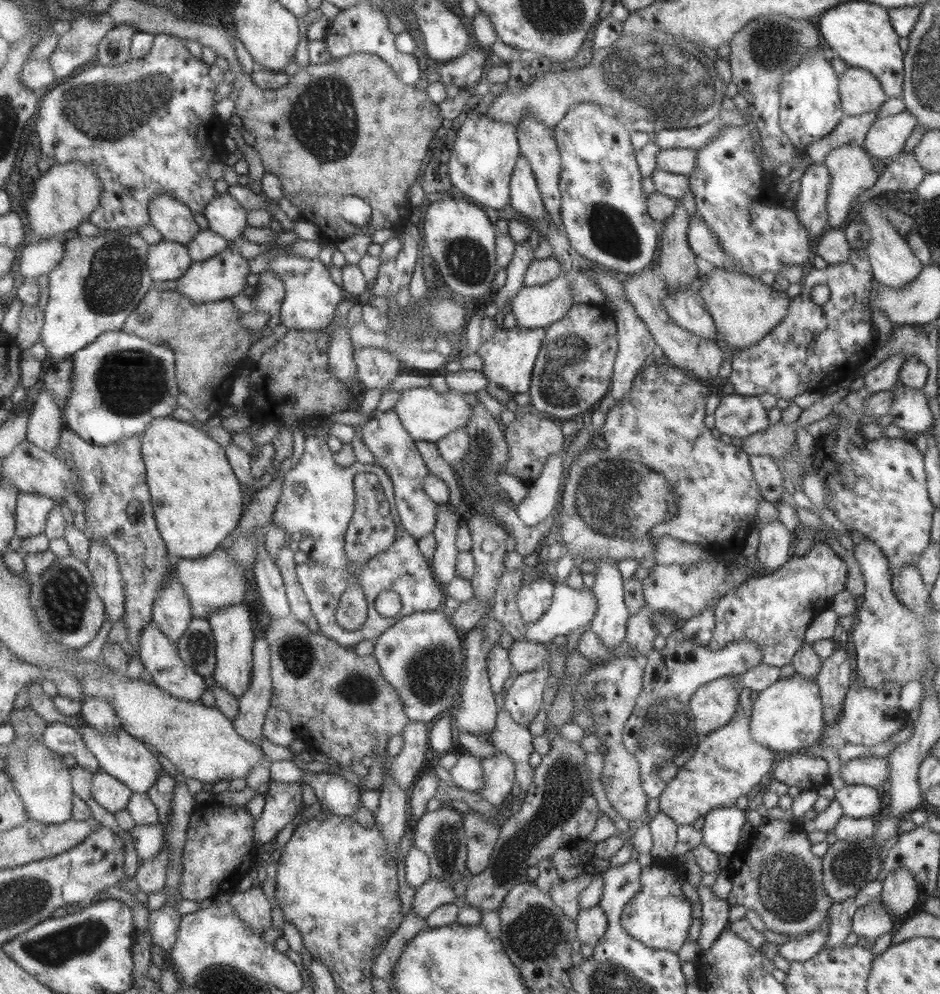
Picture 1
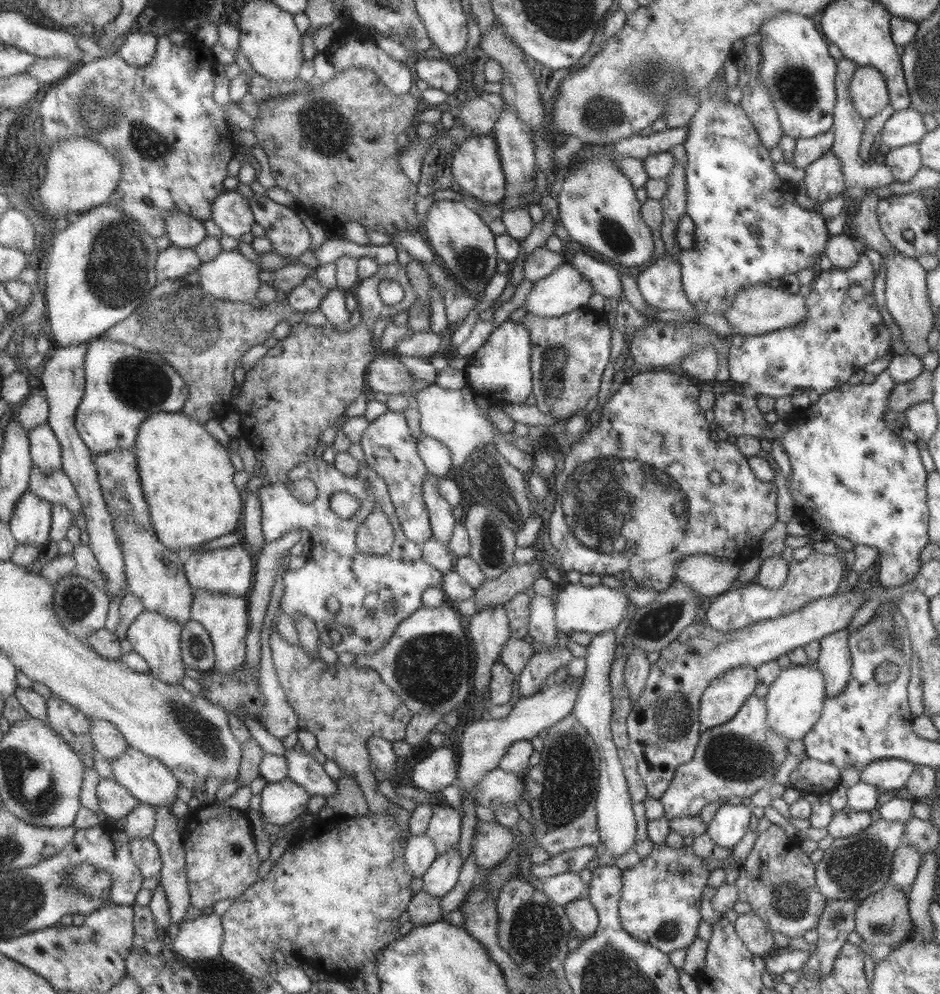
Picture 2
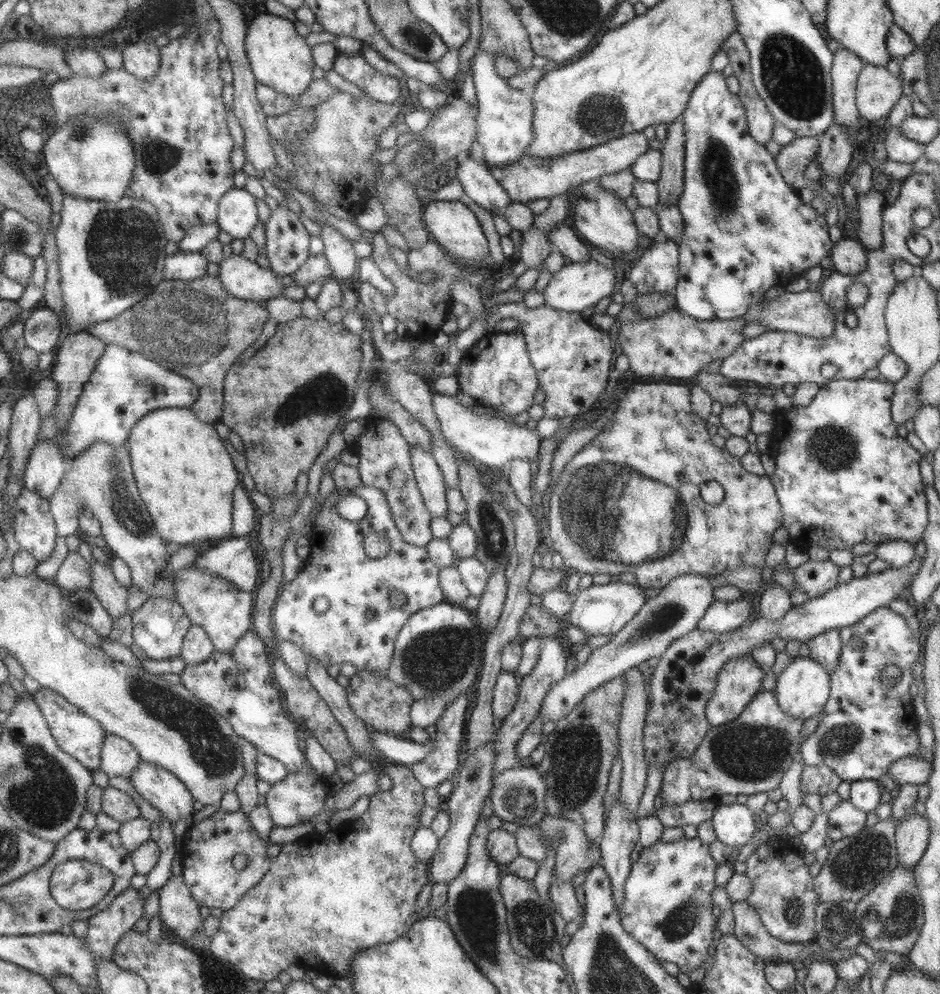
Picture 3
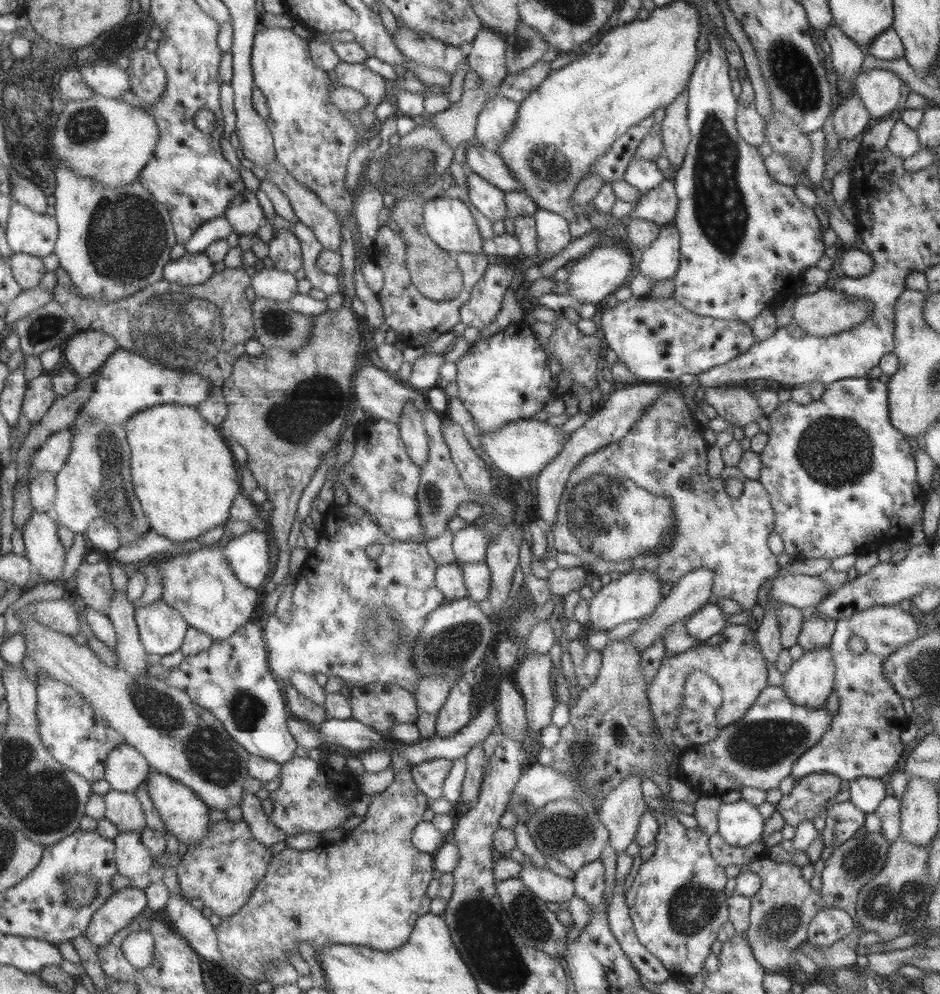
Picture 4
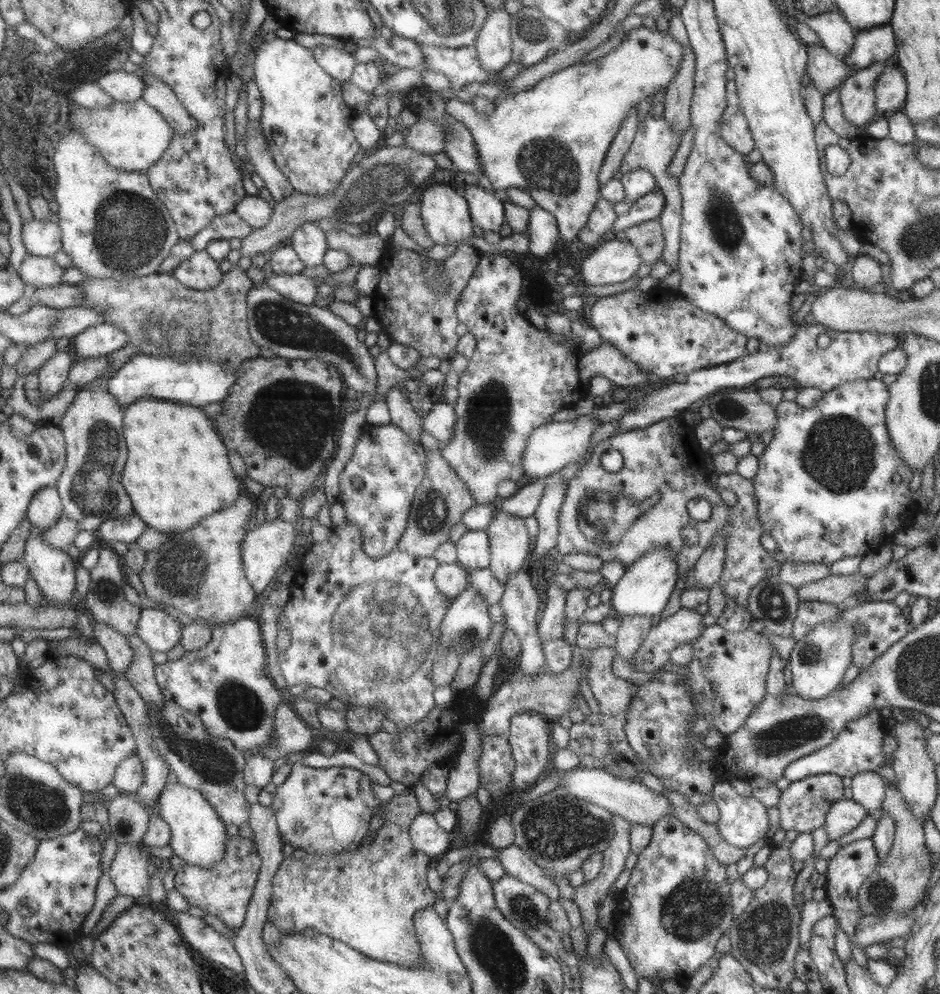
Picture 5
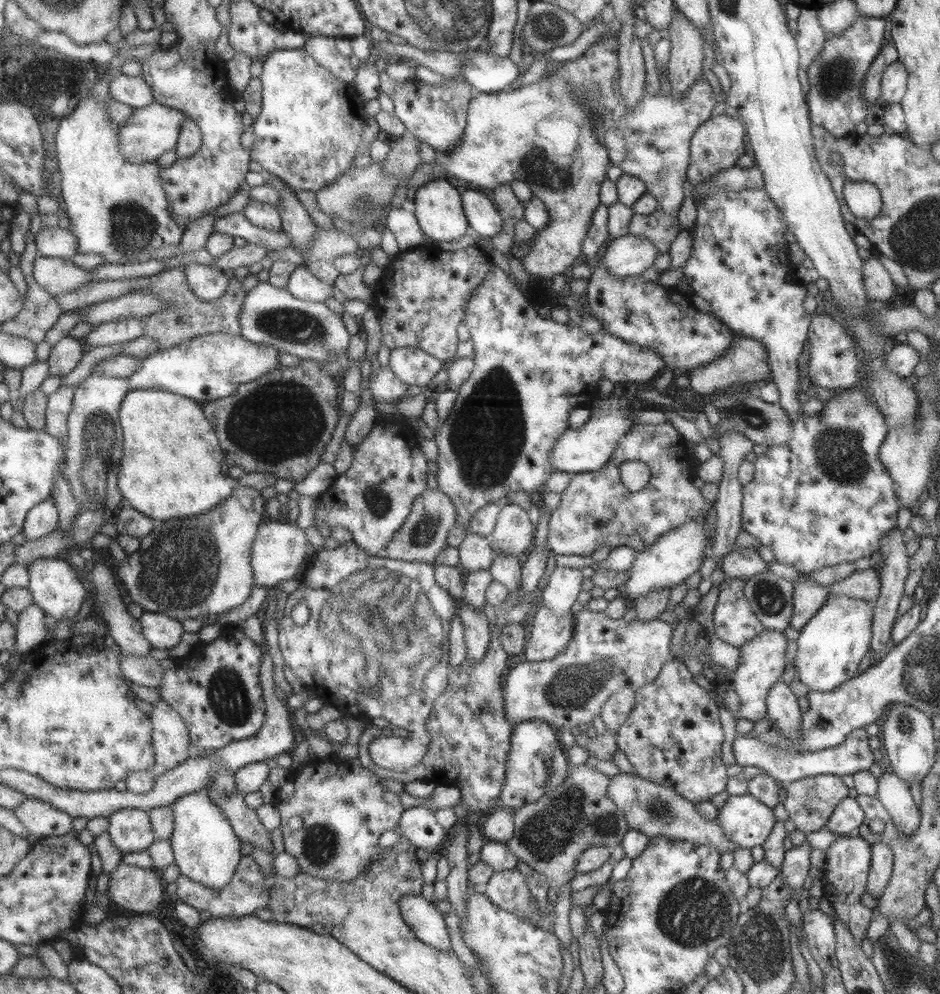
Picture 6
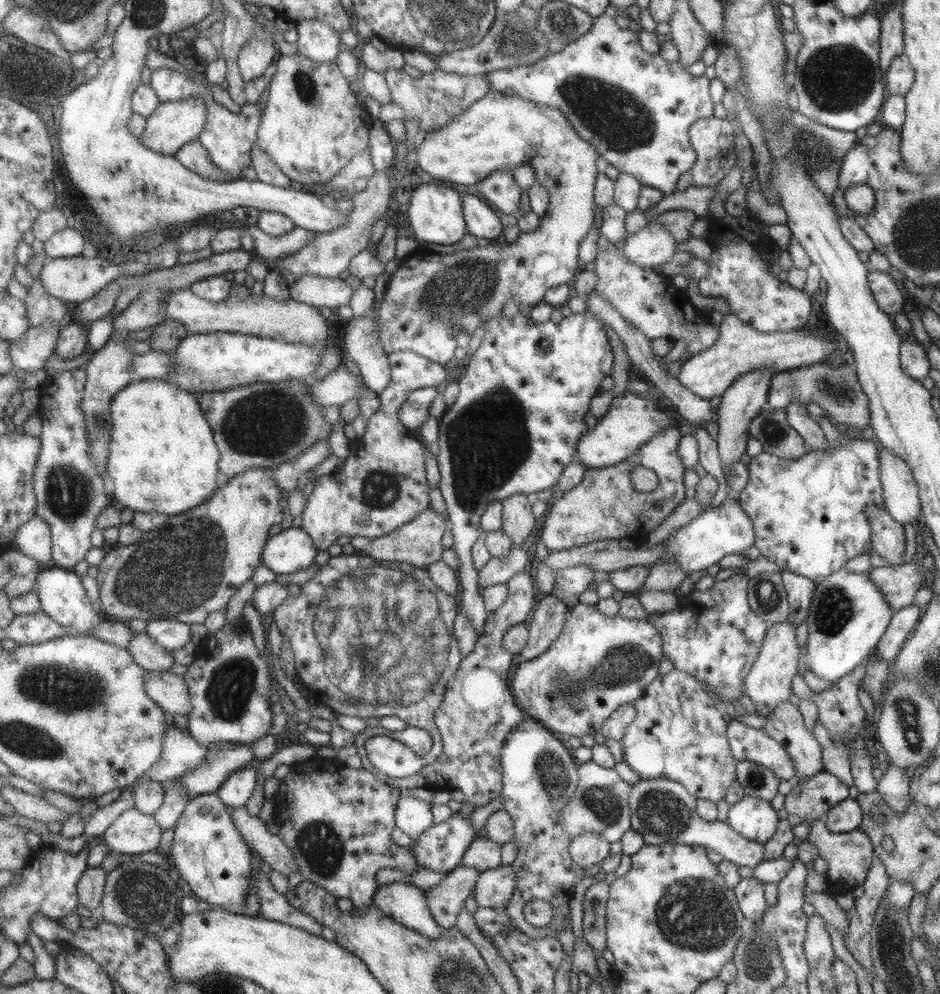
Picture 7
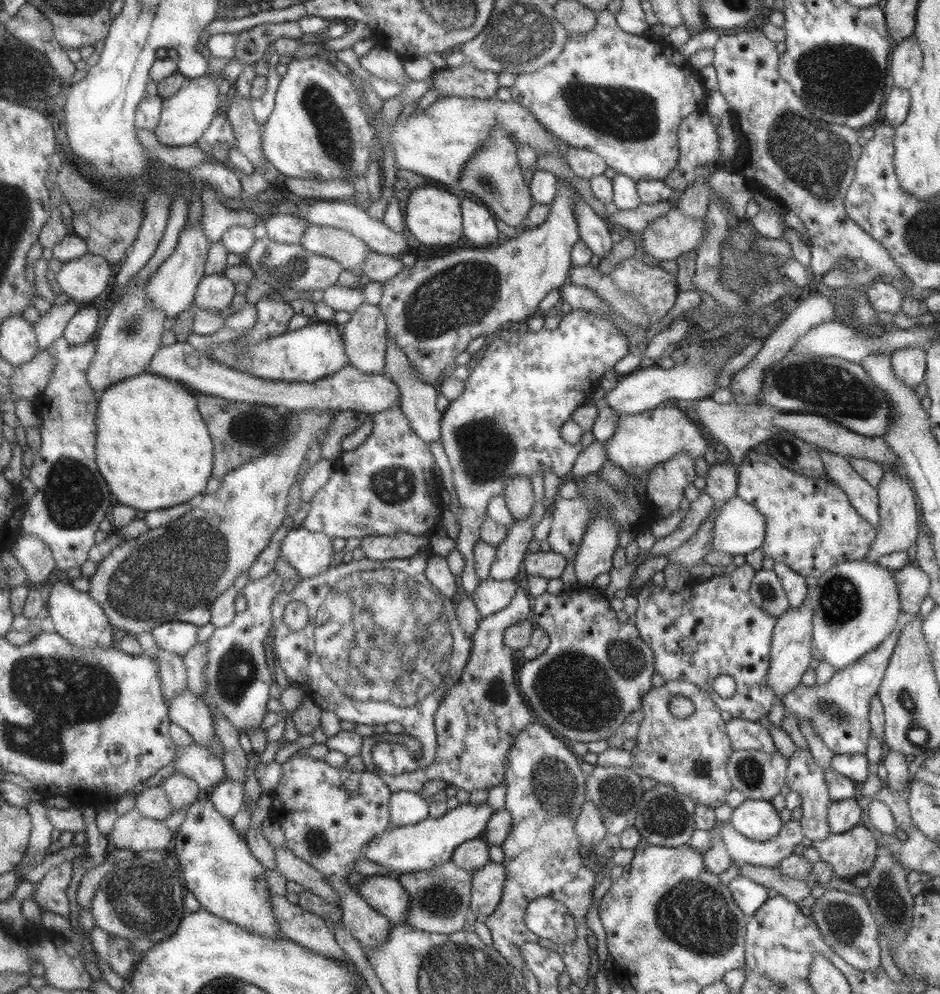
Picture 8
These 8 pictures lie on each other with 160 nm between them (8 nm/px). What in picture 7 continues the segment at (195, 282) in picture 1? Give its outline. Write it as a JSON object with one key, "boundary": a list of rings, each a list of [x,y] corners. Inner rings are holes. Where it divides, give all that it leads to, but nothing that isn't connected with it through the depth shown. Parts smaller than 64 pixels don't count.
{"boundary":[[[304,274],[303,276],[296,277],[294,285],[289,287],[288,291],[290,292],[290,298],[297,302],[303,302],[316,308],[324,306],[329,310],[336,310],[339,306],[348,304],[353,290],[344,280],[339,279],[339,277],[323,278],[314,274]]]}

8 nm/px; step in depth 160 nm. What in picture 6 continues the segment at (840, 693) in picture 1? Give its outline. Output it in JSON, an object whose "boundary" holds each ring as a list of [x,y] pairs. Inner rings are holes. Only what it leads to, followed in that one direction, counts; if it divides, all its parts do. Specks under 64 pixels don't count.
{"boundary":[[[807,577],[795,579],[792,585],[792,615],[789,626],[800,630],[825,602],[828,592]]]}

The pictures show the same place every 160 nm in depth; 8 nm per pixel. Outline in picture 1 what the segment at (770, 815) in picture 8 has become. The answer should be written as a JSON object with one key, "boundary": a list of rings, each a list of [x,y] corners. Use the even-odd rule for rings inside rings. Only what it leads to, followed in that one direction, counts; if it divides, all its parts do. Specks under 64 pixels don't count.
{"boundary":[[[735,805],[730,807],[715,807],[707,812],[703,818],[704,823],[700,828],[702,843],[717,854],[726,854],[731,857],[735,853],[735,848],[740,838],[739,831],[741,830],[741,826],[746,821],[745,811],[735,807]]]}

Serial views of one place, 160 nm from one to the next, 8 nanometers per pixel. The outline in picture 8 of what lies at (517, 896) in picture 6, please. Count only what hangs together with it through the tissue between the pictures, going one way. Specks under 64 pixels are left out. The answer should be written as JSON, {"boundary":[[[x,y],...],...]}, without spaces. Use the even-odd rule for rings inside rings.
{"boundary":[[[488,862],[471,872],[470,914],[488,916],[501,899],[505,884],[505,869],[502,864]]]}

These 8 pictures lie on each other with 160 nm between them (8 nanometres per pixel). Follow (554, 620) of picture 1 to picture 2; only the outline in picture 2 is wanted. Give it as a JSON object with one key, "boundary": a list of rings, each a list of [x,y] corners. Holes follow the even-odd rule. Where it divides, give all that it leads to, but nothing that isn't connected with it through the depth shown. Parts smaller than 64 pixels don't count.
{"boundary":[[[567,582],[558,587],[554,598],[555,626],[560,637],[565,638],[572,632],[582,632],[596,635],[606,630],[615,630],[623,620],[627,604],[630,600],[619,589],[610,589],[608,586],[583,586],[580,582],[571,584]]]}

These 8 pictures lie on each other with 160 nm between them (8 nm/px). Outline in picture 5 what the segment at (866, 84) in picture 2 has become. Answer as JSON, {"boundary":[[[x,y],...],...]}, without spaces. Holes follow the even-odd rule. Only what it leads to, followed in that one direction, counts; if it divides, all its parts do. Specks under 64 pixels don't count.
{"boundary":[[[885,65],[877,77],[875,86],[875,108],[885,115],[901,109],[906,97],[906,82],[903,73],[893,65]]]}

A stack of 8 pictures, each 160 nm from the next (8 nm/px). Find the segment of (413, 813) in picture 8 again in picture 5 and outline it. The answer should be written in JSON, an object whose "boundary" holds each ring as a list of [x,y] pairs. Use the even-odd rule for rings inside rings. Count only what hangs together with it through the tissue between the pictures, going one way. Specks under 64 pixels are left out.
{"boundary":[[[419,812],[408,824],[408,833],[413,848],[428,857],[444,854],[452,846],[453,832],[447,832],[436,823],[433,815]]]}

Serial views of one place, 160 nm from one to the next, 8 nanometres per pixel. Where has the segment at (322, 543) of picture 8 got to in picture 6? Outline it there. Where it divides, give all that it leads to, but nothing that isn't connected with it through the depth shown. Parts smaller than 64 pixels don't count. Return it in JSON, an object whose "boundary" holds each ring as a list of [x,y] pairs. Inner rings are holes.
{"boundary":[[[266,518],[252,540],[250,563],[254,586],[275,588],[277,582],[293,577],[296,571],[307,562],[305,555],[307,540],[303,529],[298,528],[291,520],[270,520]]]}

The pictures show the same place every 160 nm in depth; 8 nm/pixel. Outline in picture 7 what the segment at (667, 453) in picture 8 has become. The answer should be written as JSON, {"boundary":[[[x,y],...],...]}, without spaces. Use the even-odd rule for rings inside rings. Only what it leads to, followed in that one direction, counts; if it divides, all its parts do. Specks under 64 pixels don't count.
{"boundary":[[[619,392],[613,398],[607,413],[597,419],[594,428],[583,433],[575,445],[575,462],[583,464],[587,469],[603,469],[619,465],[627,457],[637,453],[641,445],[659,435],[663,429],[674,425],[667,412],[659,412],[653,397]]]}

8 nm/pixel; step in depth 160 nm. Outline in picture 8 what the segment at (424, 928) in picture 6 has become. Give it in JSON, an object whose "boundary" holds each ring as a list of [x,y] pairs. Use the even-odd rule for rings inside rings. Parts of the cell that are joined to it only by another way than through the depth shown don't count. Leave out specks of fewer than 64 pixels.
{"boundary":[[[373,874],[366,876],[365,882],[357,886],[357,893],[363,897],[363,901],[385,916],[391,922],[403,924],[404,917],[407,916],[407,906],[409,906],[409,896],[405,889],[399,885],[399,881],[392,875]]]}

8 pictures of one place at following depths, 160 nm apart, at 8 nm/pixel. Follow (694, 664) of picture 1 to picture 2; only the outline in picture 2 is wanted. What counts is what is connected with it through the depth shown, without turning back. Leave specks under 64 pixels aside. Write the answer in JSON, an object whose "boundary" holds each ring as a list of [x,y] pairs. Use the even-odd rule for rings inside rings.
{"boundary":[[[863,585],[855,586],[843,594],[833,594],[821,597],[819,600],[812,600],[804,604],[803,608],[788,612],[786,615],[765,619],[729,632],[716,631],[709,625],[700,623],[699,620],[681,629],[675,640],[669,641],[665,648],[659,651],[658,660],[650,664],[646,683],[626,718],[628,745],[636,758],[637,772],[644,782],[647,796],[659,799],[668,787],[674,770],[679,764],[686,763],[693,758],[696,744],[702,733],[698,715],[700,696],[711,680],[733,668],[747,666],[756,669],[765,662],[775,661],[778,656],[794,648],[819,640],[833,631],[846,629],[867,596]]]}

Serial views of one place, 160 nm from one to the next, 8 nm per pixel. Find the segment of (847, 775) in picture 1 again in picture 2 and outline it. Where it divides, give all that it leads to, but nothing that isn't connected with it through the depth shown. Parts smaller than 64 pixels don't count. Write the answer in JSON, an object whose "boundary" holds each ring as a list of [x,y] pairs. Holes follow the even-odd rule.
{"boundary":[[[893,757],[879,759],[870,762],[859,772],[859,780],[883,790],[895,790],[904,786],[913,769],[914,764],[906,760]]]}

